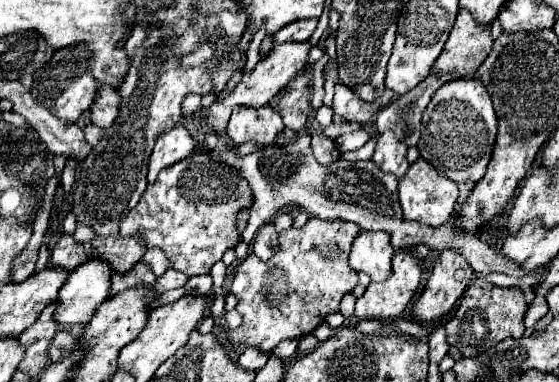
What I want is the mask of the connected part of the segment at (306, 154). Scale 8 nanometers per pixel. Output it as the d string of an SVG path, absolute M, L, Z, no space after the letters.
M196 111L188 117L182 119L186 129L192 133L196 141L206 143L216 155L222 155L224 163L236 167L242 171L242 175L248 179L252 191L254 191L254 205L250 211L248 225L242 233L242 241L250 245L254 239L254 233L264 225L274 219L278 209L284 205L298 205L306 207L306 211L312 217L318 219L342 219L342 221L352 221L360 225L366 231L386 231L392 237L392 245L396 249L400 247L412 247L412 245L428 245L430 249L442 251L446 247L454 247L456 251L464 253L468 263L476 273L504 273L510 277L526 277L528 271L524 271L518 263L506 259L502 255L502 249L492 249L486 241L460 233L454 229L450 223L448 225L438 225L438 227L422 227L418 223L408 223L400 219L400 201L398 201L398 179L394 175L386 175L374 167L372 161L346 161L346 159L336 159L330 165L320 165L316 157L312 155L310 147L310 137L308 135L298 135L294 143L286 143L282 147L278 145L268 145L260 149L258 153L240 157L232 153L228 147L224 147L224 139L220 135L210 135L204 131L202 125L202 111Z

